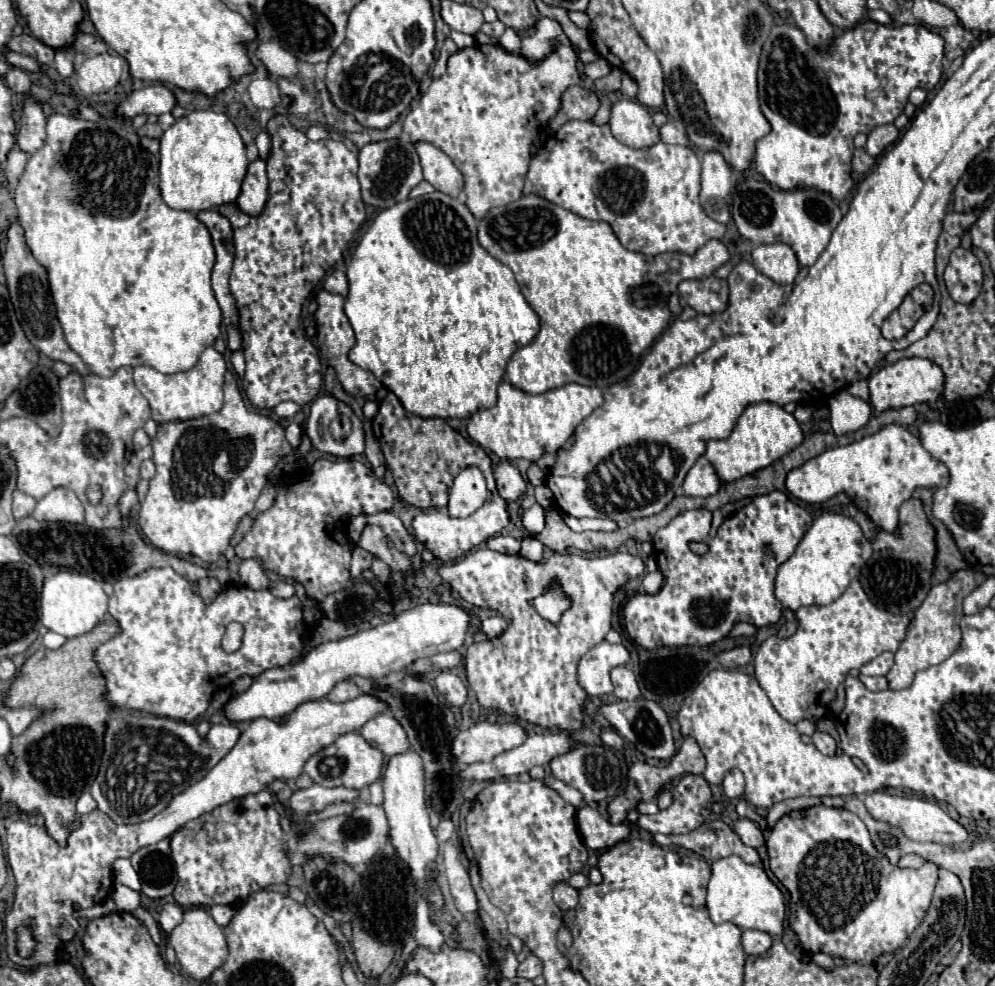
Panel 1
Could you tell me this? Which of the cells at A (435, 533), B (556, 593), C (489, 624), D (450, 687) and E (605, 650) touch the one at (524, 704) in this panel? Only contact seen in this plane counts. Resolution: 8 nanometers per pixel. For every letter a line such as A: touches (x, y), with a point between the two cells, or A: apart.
A: touches (460, 556)
B: touches (542, 593)
C: touches (505, 620)
D: touches (467, 686)
E: touches (577, 665)

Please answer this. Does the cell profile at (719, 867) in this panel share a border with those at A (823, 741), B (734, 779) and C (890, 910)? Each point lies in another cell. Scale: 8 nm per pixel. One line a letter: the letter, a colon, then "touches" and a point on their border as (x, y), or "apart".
A: apart
B: apart
C: touches (787, 915)

